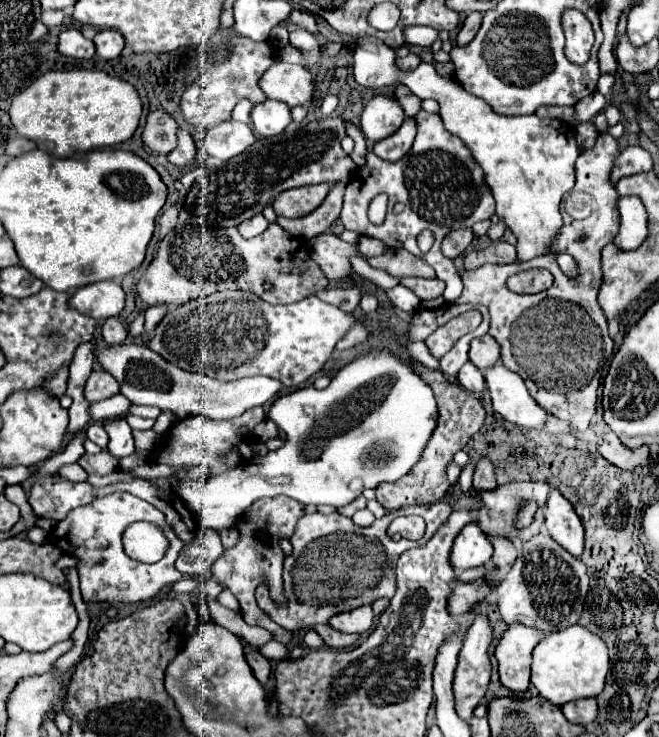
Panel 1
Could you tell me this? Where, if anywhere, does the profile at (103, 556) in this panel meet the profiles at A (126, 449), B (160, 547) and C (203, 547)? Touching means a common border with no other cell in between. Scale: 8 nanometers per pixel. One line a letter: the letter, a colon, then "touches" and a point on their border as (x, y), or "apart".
A: apart
B: touches (134, 555)
C: touches (176, 559)

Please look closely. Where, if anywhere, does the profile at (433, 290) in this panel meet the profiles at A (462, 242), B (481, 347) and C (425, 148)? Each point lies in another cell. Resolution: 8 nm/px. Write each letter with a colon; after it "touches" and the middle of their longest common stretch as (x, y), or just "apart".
A: apart
B: apart
C: touches (444, 282)

